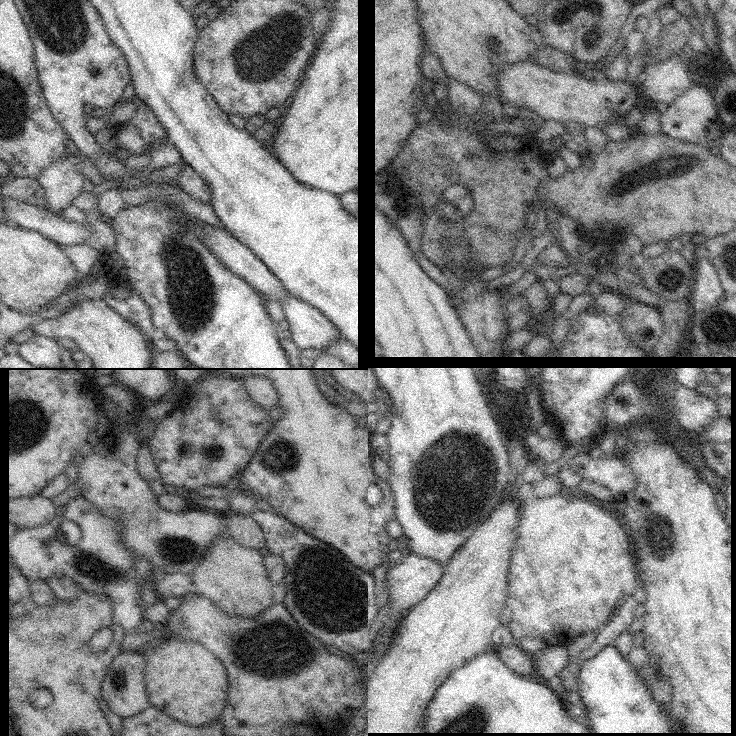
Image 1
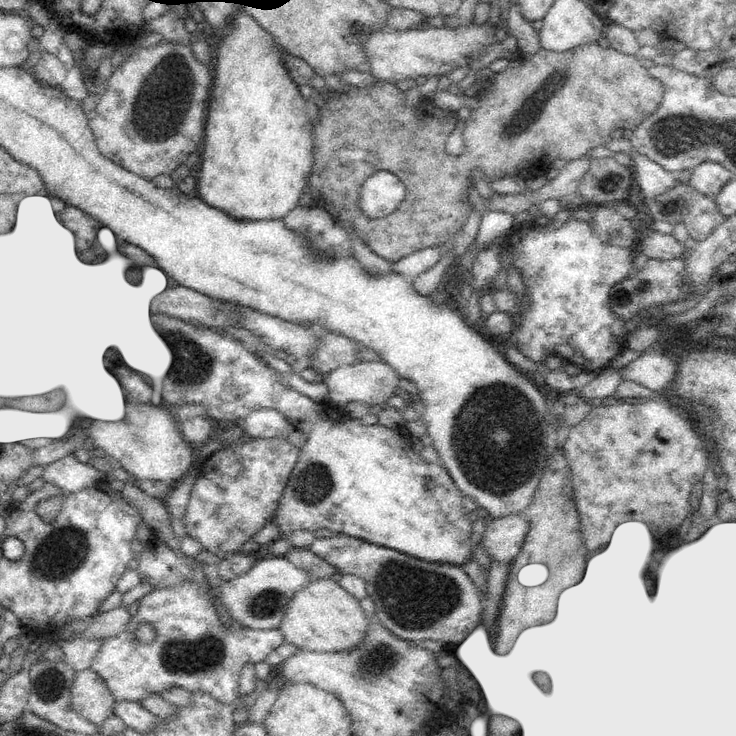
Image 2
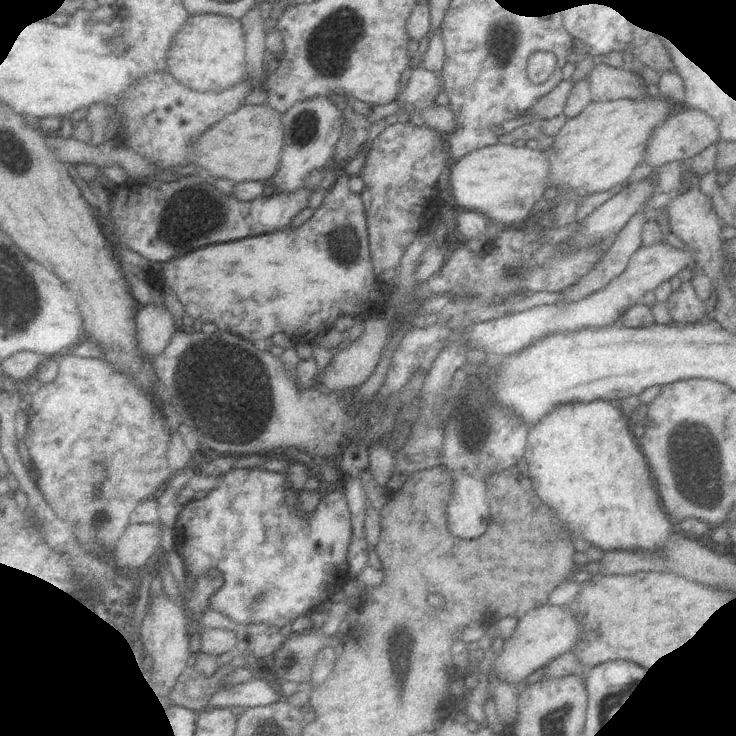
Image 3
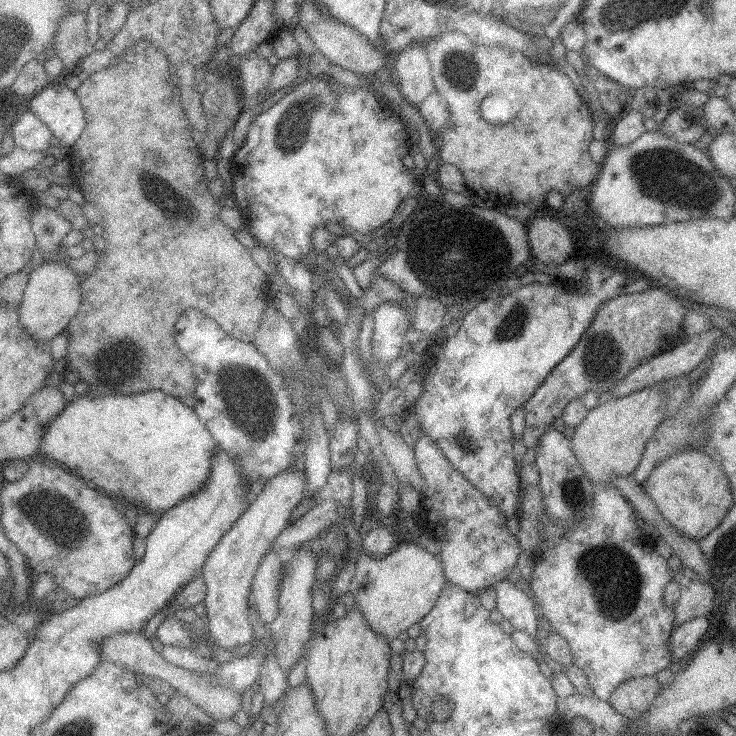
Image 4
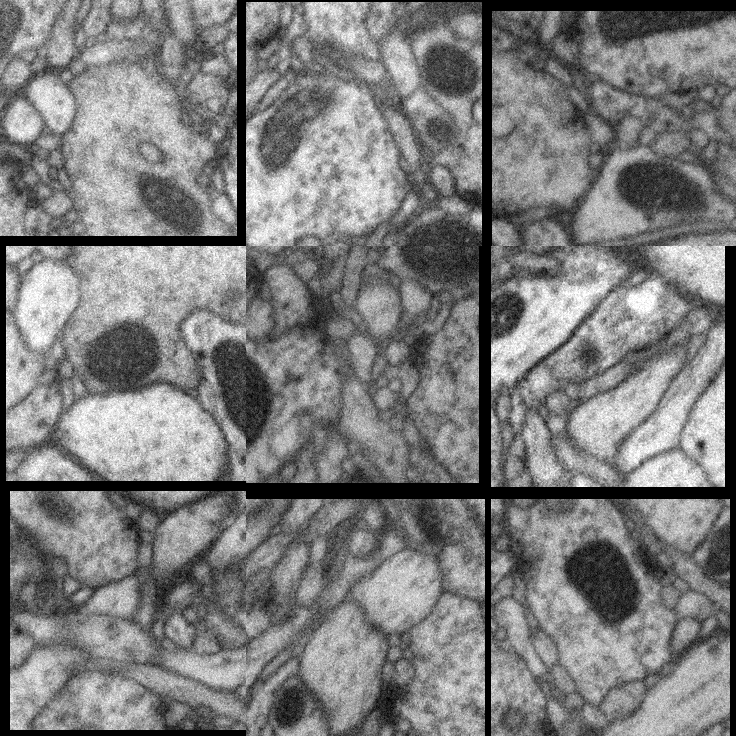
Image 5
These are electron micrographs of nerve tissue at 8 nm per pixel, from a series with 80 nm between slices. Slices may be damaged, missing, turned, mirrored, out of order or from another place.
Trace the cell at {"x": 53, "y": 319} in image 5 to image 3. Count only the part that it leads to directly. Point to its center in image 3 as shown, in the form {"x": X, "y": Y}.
{"x": 541, "y": 632}

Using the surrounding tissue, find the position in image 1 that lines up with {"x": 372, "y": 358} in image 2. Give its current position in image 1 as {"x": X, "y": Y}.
{"x": 382, "y": 349}

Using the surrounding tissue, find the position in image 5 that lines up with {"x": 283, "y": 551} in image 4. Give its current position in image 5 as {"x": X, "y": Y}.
{"x": 277, "y": 559}

